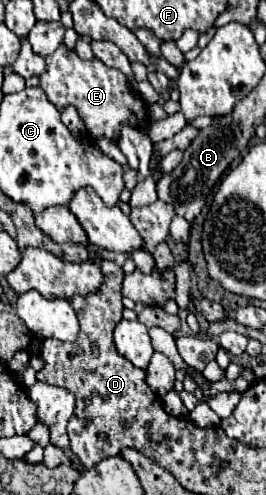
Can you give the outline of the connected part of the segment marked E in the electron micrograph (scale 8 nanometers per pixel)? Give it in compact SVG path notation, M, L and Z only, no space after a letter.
M60 44L56 52L44 58L46 70L38 76L38 86L44 90L48 100L58 108L58 112L64 112L68 106L74 106L78 110L78 116L86 124L86 130L92 136L108 136L114 144L120 140L120 130L124 124L134 128L144 128L150 120L150 112L142 96L130 86L128 78L114 68L108 68L104 62L98 62L98 58L82 60L74 50L70 50L66 44Z

